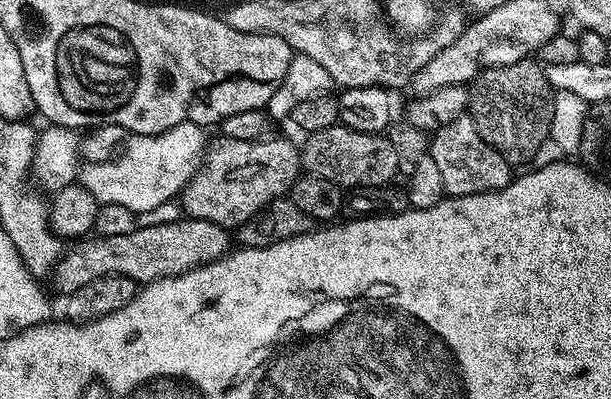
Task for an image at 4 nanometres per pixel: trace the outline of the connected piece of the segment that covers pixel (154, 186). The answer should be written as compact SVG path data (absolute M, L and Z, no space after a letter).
M187 121L158 135L129 136L122 152L112 160L85 164L78 173L79 184L94 195L100 205L118 203L122 207L130 207L135 214L154 211L154 207L183 194L206 152L204 133L201 126Z

